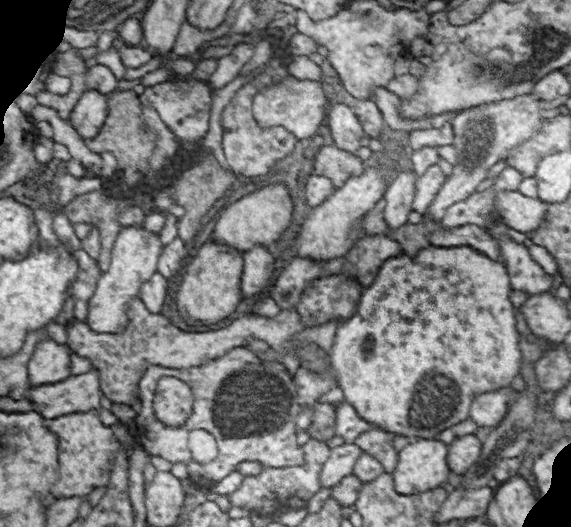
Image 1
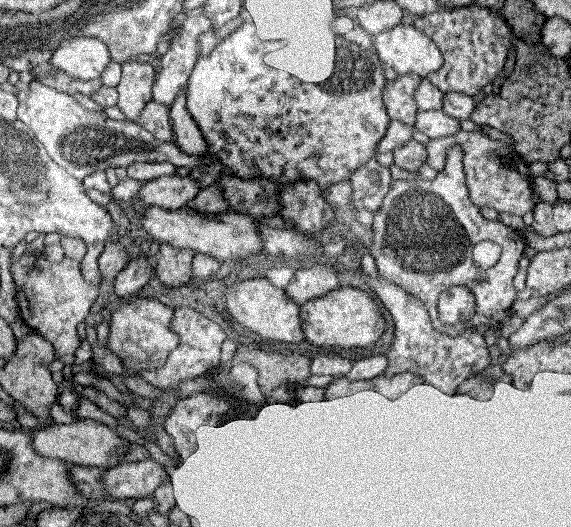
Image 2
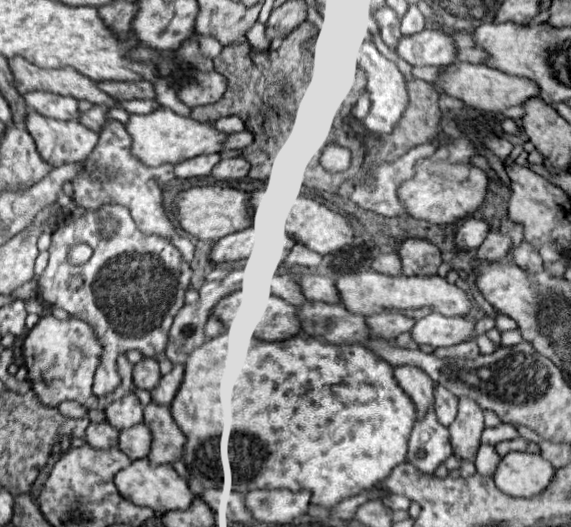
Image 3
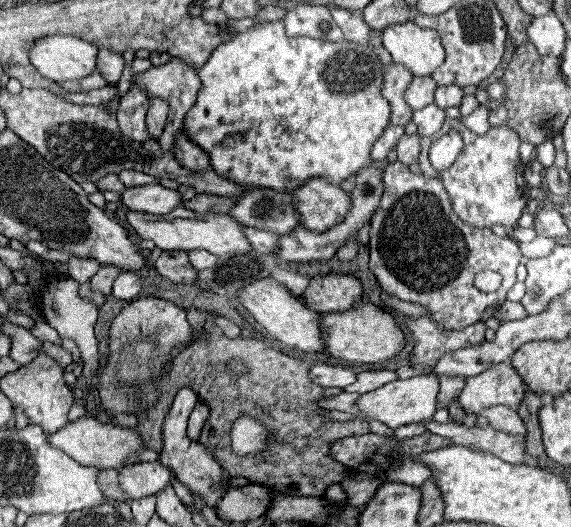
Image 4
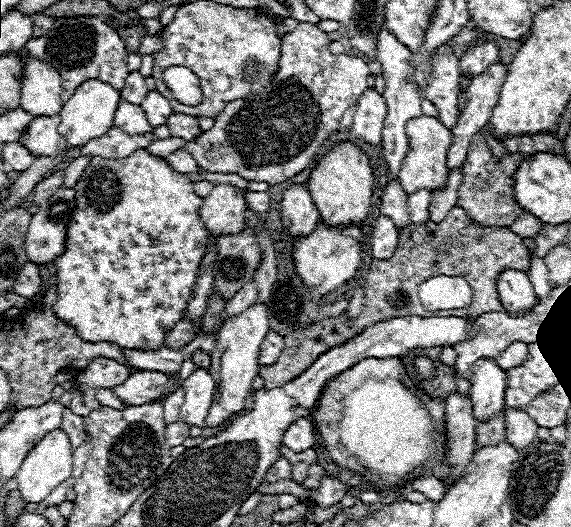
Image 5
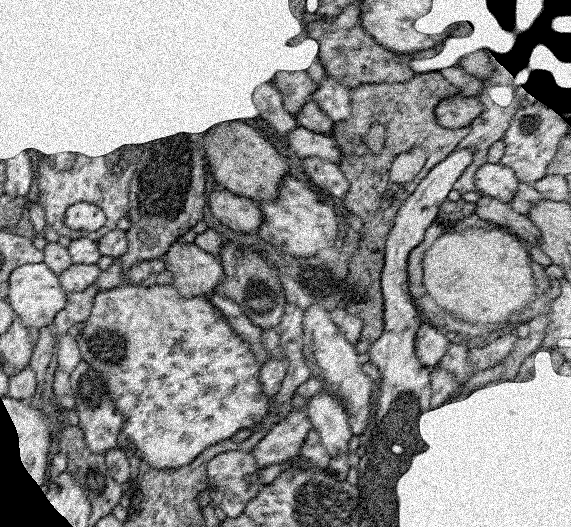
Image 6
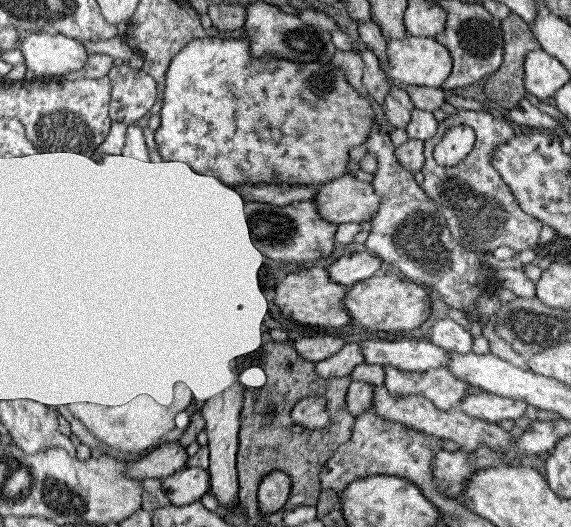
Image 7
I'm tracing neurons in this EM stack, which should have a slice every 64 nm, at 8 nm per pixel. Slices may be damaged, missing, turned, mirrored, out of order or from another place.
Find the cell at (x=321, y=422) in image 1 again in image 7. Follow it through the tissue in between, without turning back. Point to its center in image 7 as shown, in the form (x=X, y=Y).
(x=411, y=157)

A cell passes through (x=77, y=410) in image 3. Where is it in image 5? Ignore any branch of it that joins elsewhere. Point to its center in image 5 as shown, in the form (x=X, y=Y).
(x=152, y=43)

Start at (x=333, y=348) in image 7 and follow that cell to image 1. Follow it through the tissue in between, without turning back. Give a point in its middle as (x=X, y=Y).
(x=172, y=255)

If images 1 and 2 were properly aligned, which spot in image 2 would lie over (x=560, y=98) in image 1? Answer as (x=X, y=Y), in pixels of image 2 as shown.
(x=15, y=92)

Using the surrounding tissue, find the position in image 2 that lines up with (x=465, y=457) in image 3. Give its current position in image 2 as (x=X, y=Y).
(x=135, y=70)

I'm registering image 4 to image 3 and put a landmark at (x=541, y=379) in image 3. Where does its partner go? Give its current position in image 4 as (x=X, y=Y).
(x=60, y=150)

